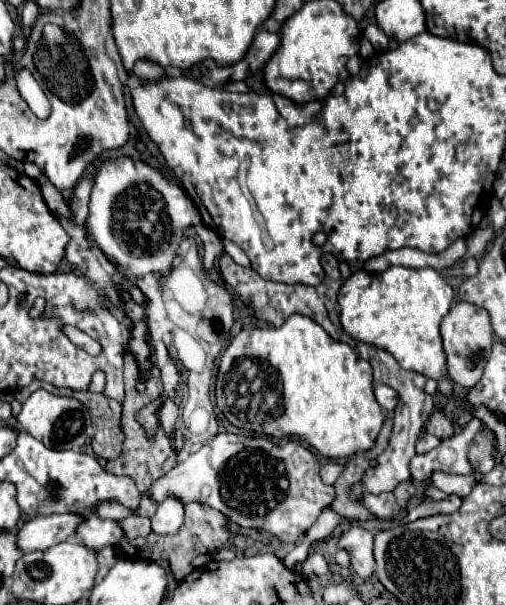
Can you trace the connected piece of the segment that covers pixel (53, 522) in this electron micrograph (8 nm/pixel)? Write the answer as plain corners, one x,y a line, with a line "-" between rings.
69,514
31,518
17,530
17,548
21,552
37,552
51,548
53,544
65,542
79,522
81,516

